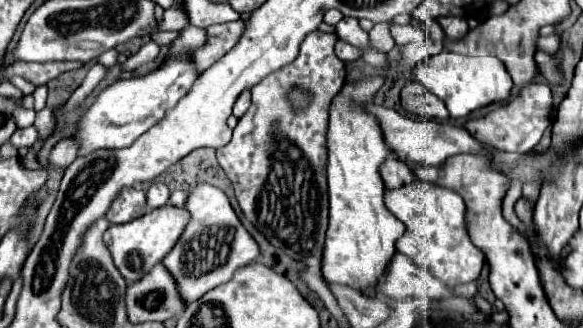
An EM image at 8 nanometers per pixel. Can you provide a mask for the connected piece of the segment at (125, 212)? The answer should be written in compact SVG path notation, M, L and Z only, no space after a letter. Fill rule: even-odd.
M124 187L116 195L114 203L110 205L110 211L106 213L106 219L110 223L128 223L132 219L142 217L148 211L150 211L150 207L146 203L146 193L142 189Z

